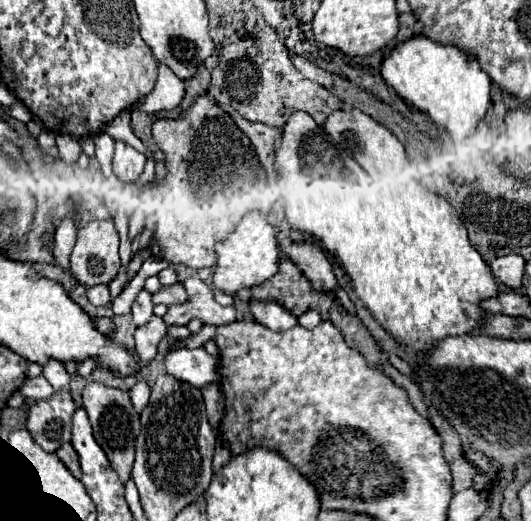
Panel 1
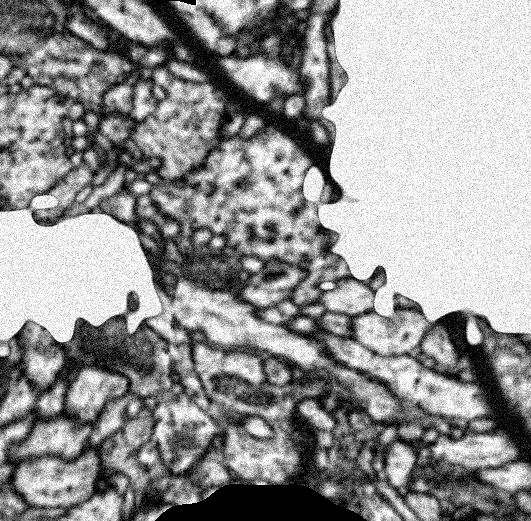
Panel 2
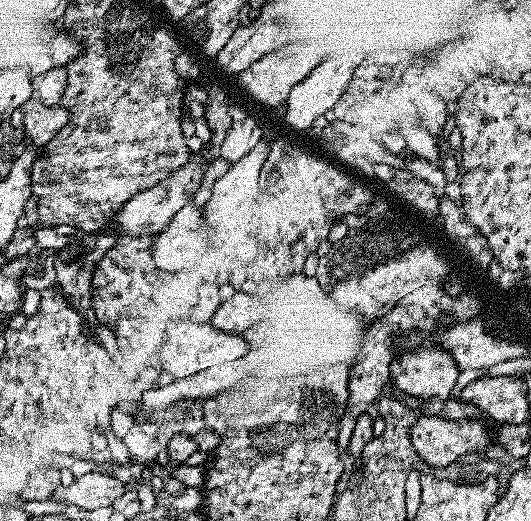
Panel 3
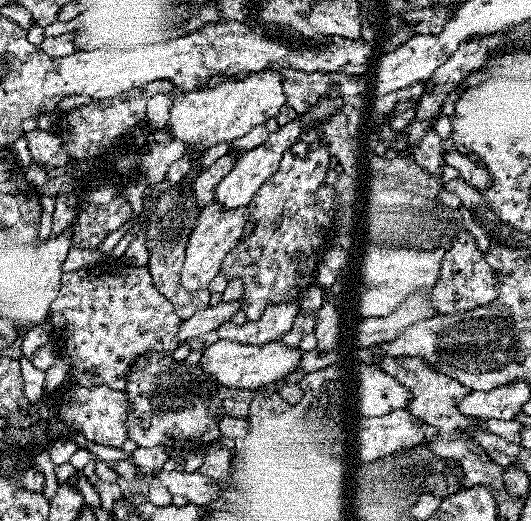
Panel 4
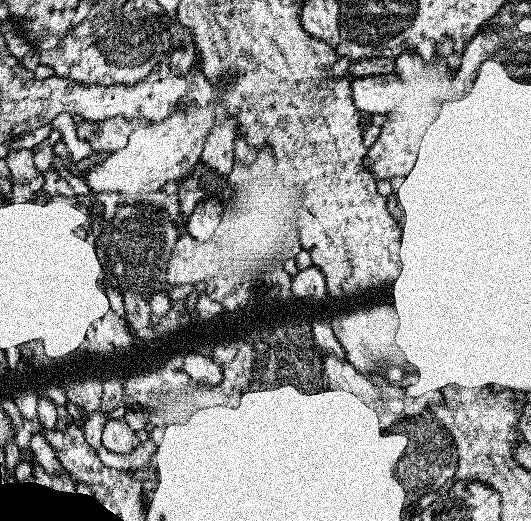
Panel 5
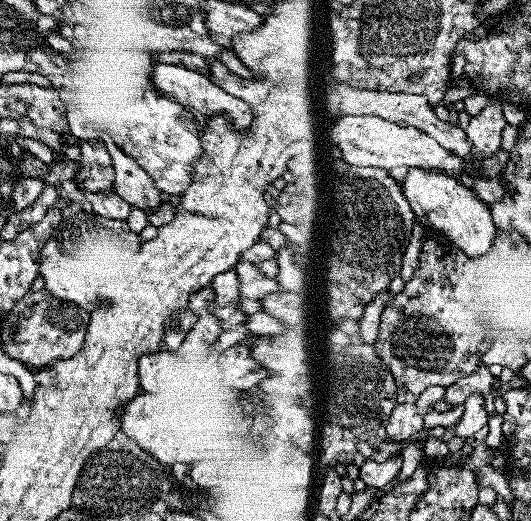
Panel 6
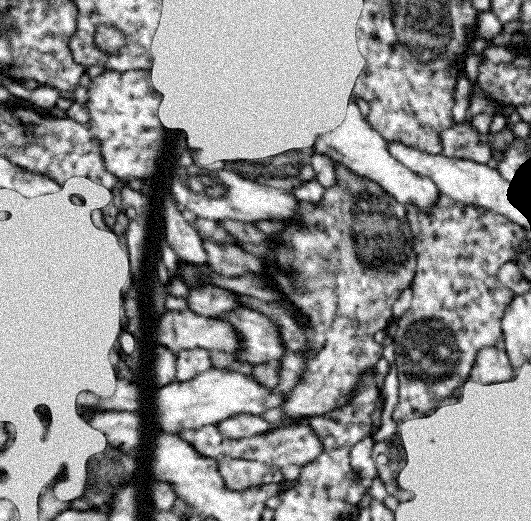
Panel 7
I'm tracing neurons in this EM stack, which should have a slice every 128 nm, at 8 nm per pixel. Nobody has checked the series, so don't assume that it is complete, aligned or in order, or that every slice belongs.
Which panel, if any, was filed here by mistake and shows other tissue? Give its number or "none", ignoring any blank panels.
1

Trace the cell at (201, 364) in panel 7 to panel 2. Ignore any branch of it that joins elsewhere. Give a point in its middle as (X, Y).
(270, 287)

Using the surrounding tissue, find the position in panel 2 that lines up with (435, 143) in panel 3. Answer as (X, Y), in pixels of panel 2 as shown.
(98, 138)

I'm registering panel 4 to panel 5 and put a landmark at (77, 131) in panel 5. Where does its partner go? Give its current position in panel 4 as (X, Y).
(99, 108)

